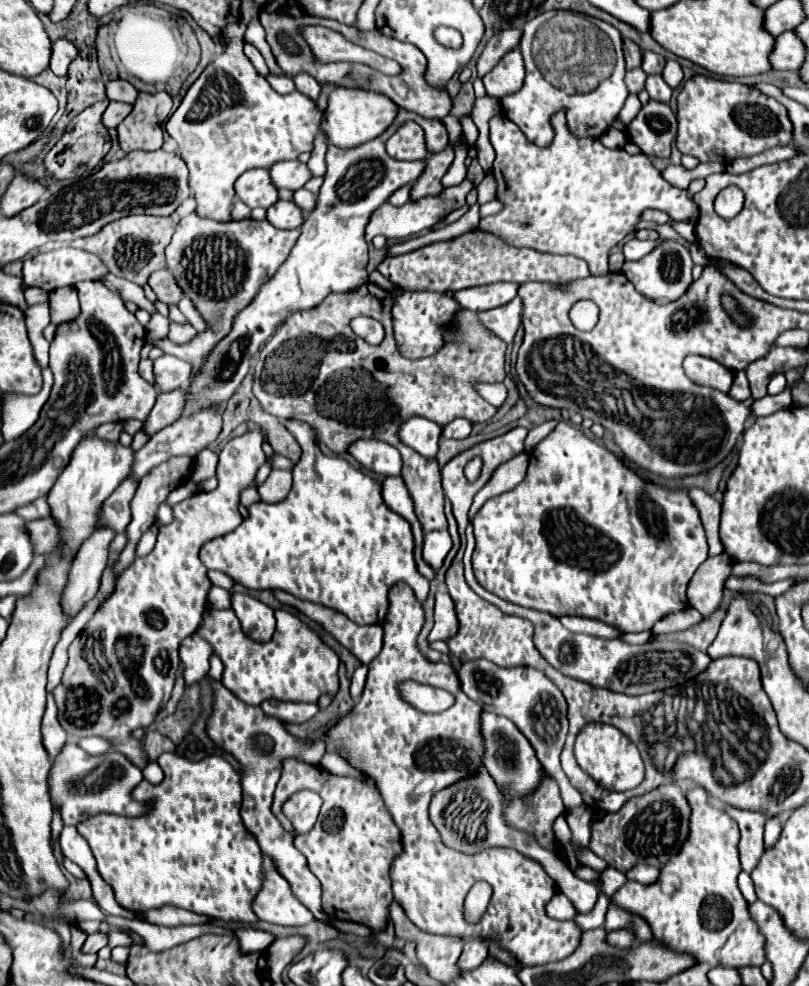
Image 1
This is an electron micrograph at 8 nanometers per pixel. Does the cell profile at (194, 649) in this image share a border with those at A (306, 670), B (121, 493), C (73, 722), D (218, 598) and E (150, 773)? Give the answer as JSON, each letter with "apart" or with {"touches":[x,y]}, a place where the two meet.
{"A":{"touches":[206,641]},"B":"apart","C":{"touches":[186,636]},"D":"apart","E":"apart"}

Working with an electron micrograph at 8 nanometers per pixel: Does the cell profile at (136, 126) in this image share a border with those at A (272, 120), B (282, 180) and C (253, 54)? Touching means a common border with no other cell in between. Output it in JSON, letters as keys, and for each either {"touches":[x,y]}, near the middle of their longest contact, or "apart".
{"A":{"touches":[167,119]},"B":"apart","C":"apart"}

